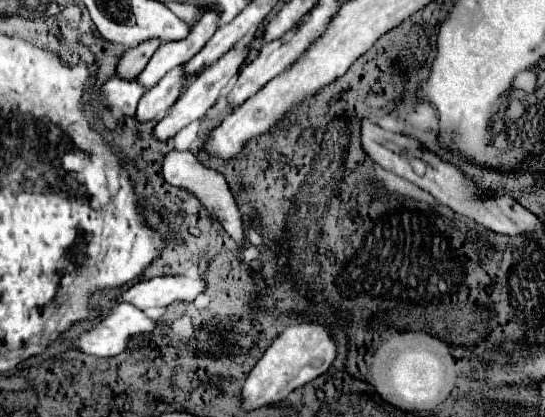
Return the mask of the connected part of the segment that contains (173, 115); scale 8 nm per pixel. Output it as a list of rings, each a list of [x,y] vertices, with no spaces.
[[[244,46],[242,50],[232,48],[232,50],[226,52],[214,66],[206,68],[202,74],[198,74],[194,80],[190,80],[190,84],[186,86],[186,90],[180,94],[180,98],[176,100],[176,104],[170,108],[168,116],[164,116],[162,120],[156,122],[156,126],[154,126],[154,130],[152,130],[152,136],[154,136],[158,142],[166,142],[166,140],[170,140],[176,132],[180,132],[184,126],[188,126],[190,122],[204,118],[206,110],[216,102],[220,90],[230,82],[232,76],[238,74],[238,70],[240,70],[240,66],[242,66],[246,54],[248,54],[248,46]]]

